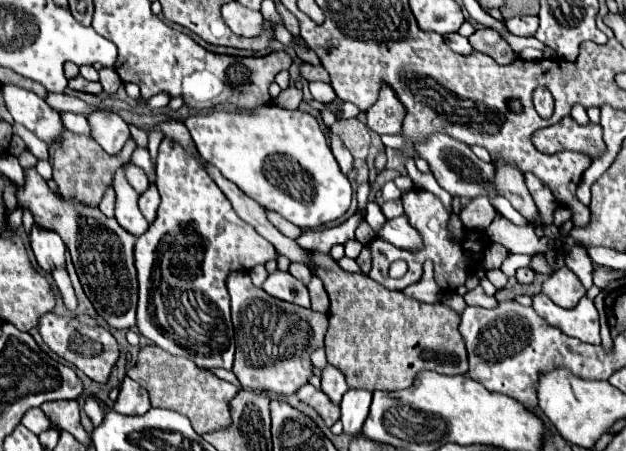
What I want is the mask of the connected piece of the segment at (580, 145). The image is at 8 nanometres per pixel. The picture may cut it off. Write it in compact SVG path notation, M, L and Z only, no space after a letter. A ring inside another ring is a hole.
M563 117L557 125L539 129L537 133L533 133L531 141L541 153L579 151L597 159L605 151L601 125L595 123L579 125L571 117Z

